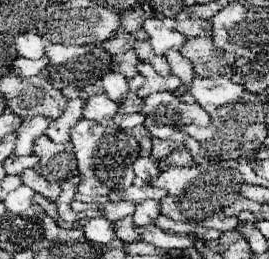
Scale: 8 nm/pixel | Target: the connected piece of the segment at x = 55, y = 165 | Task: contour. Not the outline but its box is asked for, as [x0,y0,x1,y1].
[34,135,78,181]

